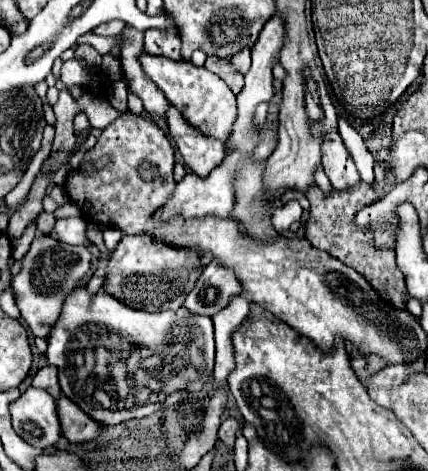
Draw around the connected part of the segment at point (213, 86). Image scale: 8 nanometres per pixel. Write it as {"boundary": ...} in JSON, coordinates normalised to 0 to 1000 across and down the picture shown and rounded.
{"boundary":[[[334,110],[325,119],[325,132],[339,149],[339,157],[381,191],[386,208],[423,234],[428,251],[456,268],[460,276],[470,276],[479,289],[507,293],[521,306],[530,306],[540,280],[544,280],[544,263],[549,263],[549,246],[554,246],[554,208],[540,195],[540,187],[530,187],[530,178],[502,161],[498,153],[488,153],[484,144],[460,144],[437,127],[395,127],[381,119],[353,119],[343,110]]]}

